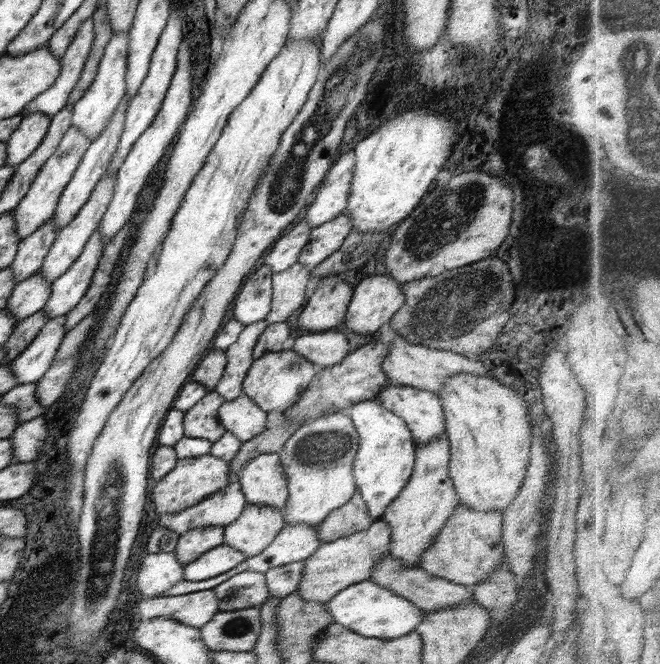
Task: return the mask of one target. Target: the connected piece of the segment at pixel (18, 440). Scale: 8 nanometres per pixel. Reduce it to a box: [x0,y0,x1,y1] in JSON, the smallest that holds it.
[10,415,50,462]

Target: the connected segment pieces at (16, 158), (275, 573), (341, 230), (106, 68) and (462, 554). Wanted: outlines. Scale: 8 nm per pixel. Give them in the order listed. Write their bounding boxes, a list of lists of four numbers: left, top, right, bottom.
[[5,112,51,166],[265,562,304,597],[297,213,352,269],[71,33,128,144],[419,504,507,586]]

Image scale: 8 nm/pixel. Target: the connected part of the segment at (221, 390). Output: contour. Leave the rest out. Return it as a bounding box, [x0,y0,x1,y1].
[215,320,267,401]

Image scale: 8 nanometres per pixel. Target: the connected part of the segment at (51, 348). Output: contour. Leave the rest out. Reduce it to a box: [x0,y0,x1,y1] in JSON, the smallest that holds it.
[10,316,67,385]

